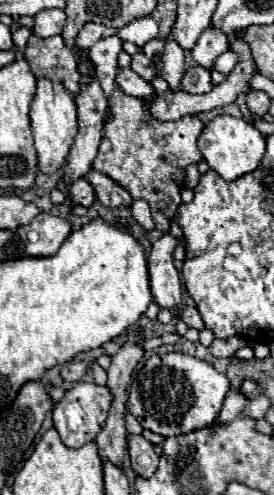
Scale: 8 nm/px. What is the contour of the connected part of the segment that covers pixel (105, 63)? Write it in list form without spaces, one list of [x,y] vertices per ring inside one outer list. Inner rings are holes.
[[[118,36],[104,38],[88,50],[92,62],[96,64],[96,76],[102,84],[106,98],[114,98],[118,94],[116,72],[118,72],[118,54],[120,52],[122,52],[122,40]]]

